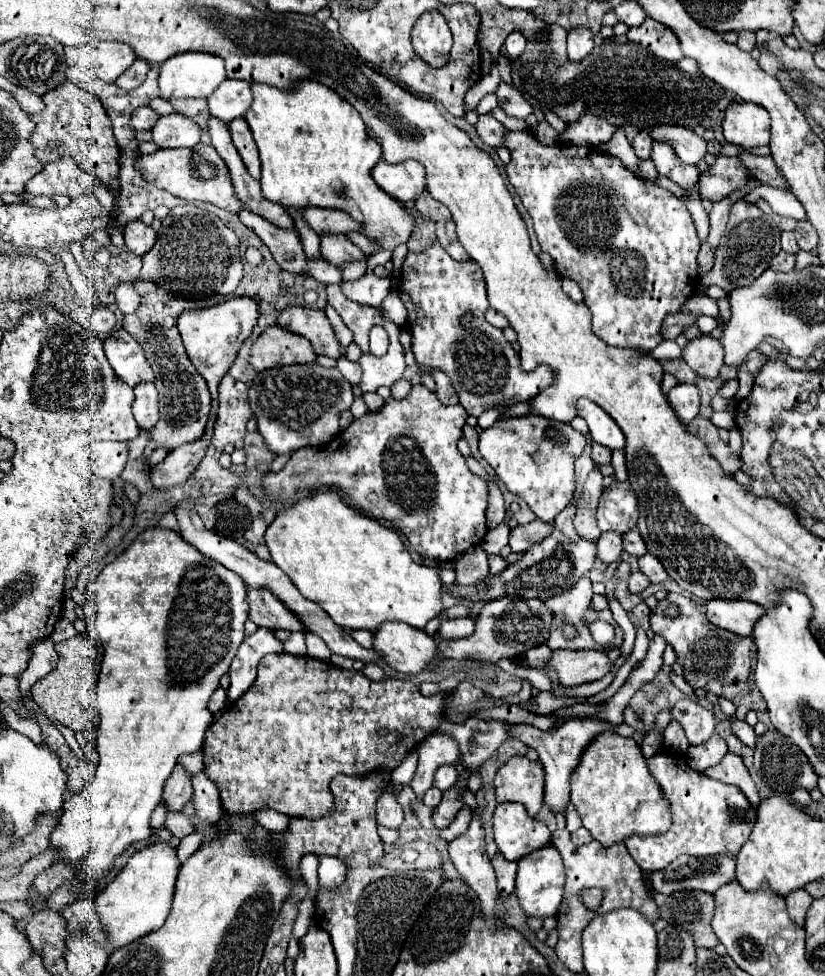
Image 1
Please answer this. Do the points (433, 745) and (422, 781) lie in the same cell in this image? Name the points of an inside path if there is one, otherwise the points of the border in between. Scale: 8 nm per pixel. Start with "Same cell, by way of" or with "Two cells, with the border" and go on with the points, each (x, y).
Same cell, by way of (424, 781)

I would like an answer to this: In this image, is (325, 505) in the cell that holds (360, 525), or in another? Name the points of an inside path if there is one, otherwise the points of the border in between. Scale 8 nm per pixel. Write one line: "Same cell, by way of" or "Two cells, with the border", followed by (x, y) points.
Same cell, by way of (343, 514)

